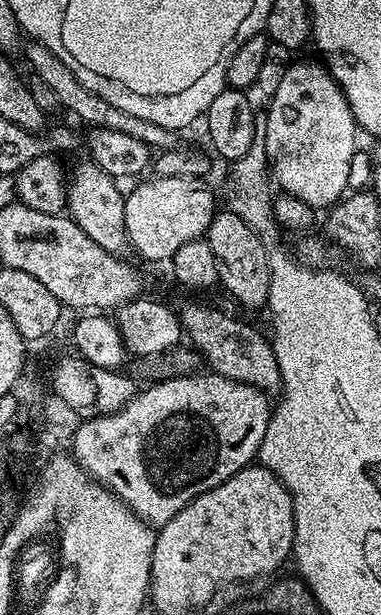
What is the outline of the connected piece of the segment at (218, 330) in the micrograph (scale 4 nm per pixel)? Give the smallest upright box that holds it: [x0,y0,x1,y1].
[176,301,281,391]

